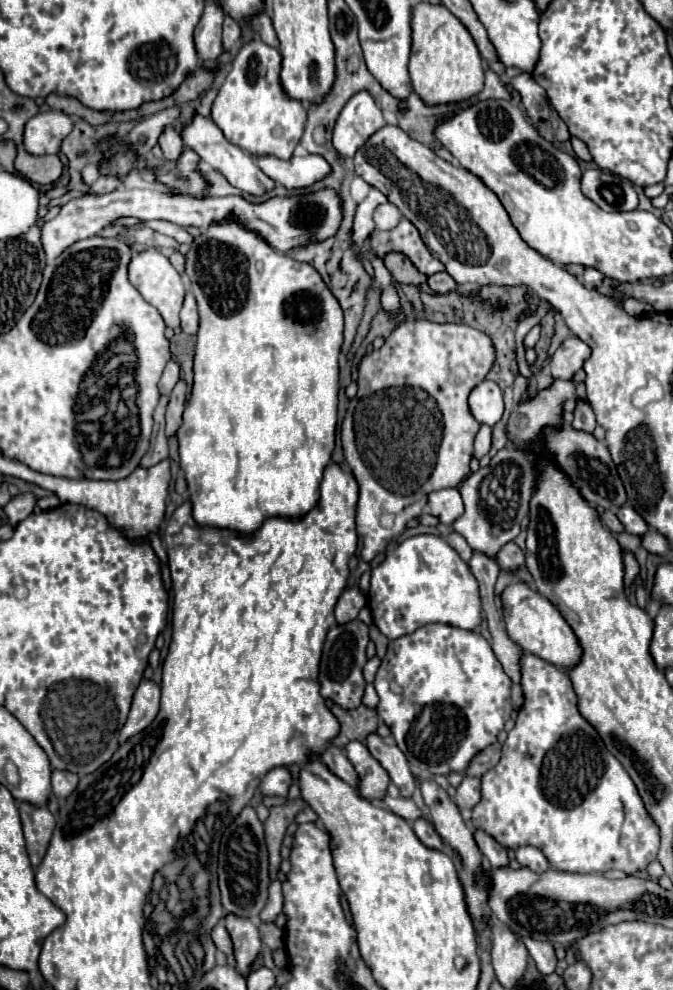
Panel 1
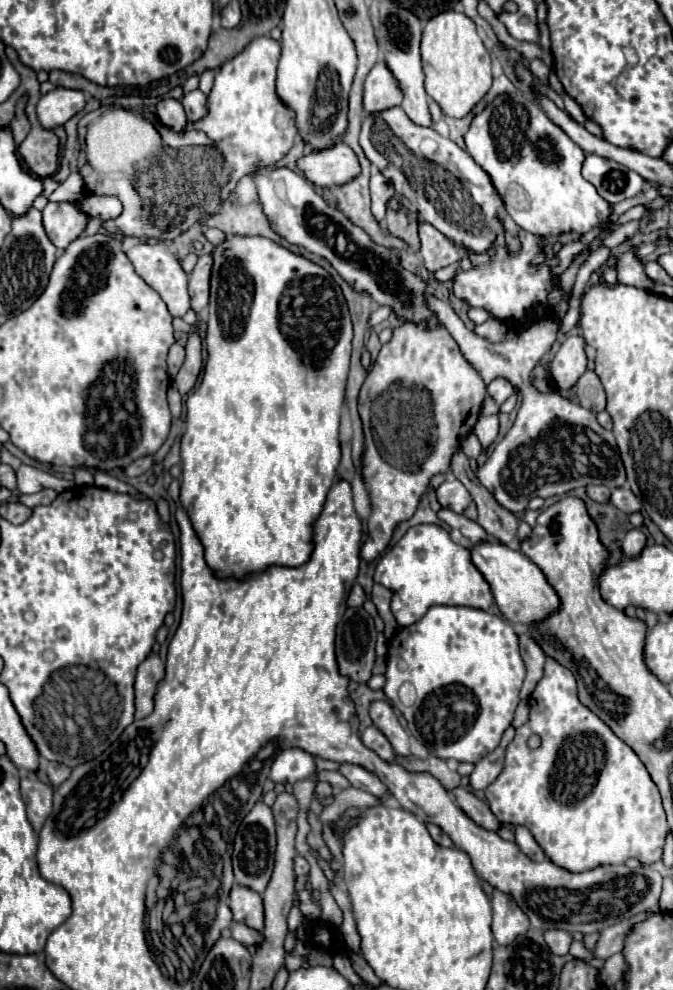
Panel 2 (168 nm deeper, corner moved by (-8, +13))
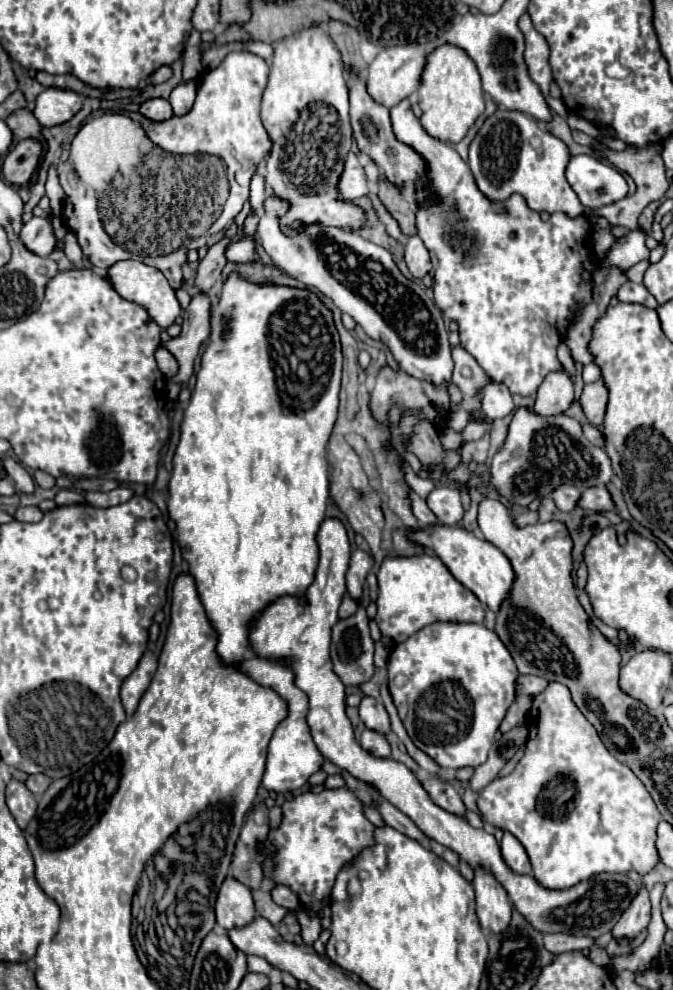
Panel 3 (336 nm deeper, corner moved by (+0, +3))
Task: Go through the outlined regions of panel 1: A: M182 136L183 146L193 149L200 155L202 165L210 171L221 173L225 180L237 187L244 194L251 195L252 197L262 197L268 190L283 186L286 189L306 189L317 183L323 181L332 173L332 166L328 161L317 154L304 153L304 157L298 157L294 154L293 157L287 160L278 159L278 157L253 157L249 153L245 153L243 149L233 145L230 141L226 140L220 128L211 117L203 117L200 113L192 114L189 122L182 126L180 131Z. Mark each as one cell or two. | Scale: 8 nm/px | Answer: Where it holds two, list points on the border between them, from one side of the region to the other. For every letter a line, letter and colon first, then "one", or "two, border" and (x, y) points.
A: two, border (255, 158), (255, 162), (278, 184)

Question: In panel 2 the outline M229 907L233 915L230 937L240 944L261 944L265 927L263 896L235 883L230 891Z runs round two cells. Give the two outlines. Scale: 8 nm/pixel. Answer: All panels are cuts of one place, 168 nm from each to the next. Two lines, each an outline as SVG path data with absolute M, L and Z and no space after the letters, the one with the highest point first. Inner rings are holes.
M233 884L229 895L229 907L233 921L241 922L253 930L263 933L265 916L263 896L239 884Z
M232 921L229 930L230 937L245 945L259 945L264 940L263 933L253 930L246 924Z

